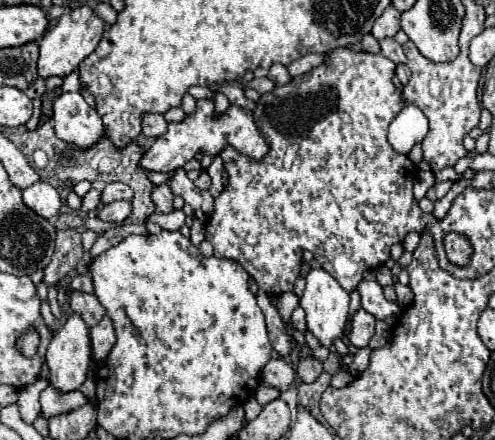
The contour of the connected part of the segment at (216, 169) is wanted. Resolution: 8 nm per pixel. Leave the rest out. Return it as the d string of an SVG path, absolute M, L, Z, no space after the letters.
M218 155L206 171L208 171L208 175L212 177L212 187L210 187L210 193L212 193L214 197L218 197L218 195L220 195L220 191L224 189L224 185L222 185L222 173L224 173L224 163L222 163L222 157Z

